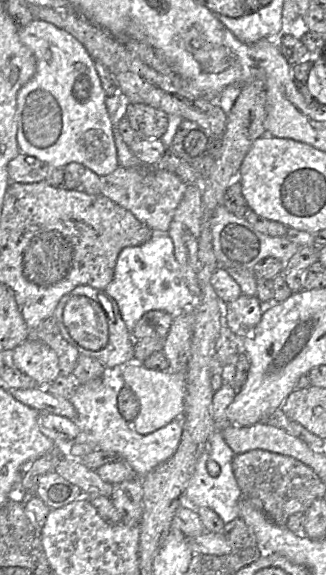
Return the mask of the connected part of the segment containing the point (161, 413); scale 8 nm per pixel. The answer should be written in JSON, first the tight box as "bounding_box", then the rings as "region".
{"bounding_box":[122,363,186,435],"region":[[[141,363],[125,364],[122,370],[123,381],[139,401],[140,411],[132,423],[140,435],[150,434],[172,420],[183,416],[185,410],[186,371],[155,371],[145,368]]]}

